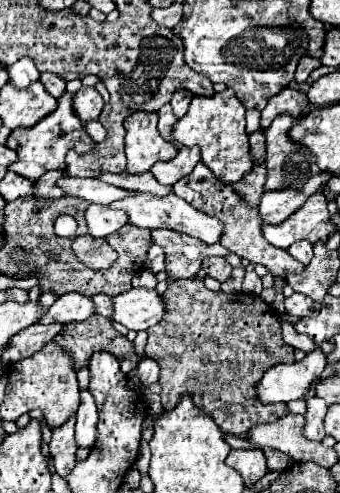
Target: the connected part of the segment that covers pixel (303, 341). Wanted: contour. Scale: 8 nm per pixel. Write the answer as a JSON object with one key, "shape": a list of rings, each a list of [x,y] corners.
{"shape":[[[278,315],[278,317],[280,317],[280,323],[282,323],[282,337],[284,337],[284,341],[286,341],[288,345],[292,345],[292,347],[296,347],[296,349],[302,349],[302,351],[306,351],[306,353],[310,353],[310,351],[316,347],[314,341],[312,341],[308,335],[296,333],[294,327],[292,327],[288,321],[282,319],[282,315]]]}

